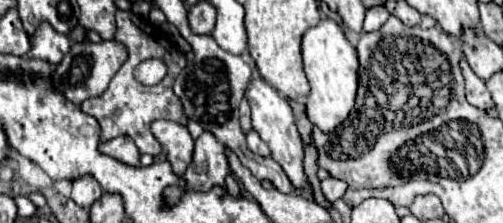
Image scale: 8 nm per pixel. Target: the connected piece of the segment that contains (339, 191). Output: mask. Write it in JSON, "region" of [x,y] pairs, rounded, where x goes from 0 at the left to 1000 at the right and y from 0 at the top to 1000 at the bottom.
{"region":[[[658,789],[642,807],[642,870],[658,906],[678,888],[686,870],[686,852],[690,852],[690,825],[682,807],[670,807],[670,798],[658,798]]]}

